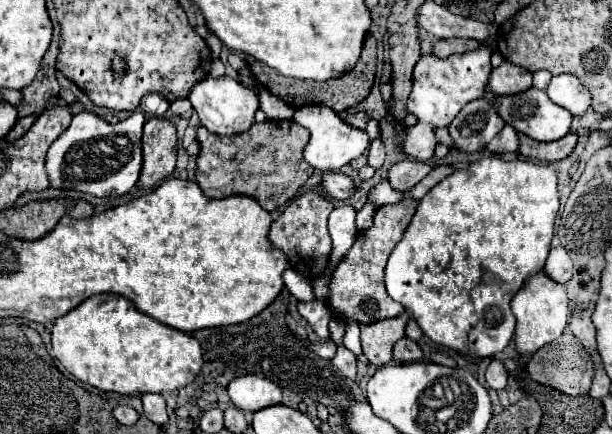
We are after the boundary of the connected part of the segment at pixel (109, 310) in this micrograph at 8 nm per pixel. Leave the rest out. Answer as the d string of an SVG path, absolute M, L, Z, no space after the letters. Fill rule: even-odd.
M109 293L93 295L59 317L53 325L51 341L55 357L79 381L119 395L177 391L193 383L203 365L195 337L169 329L139 313L129 299Z

